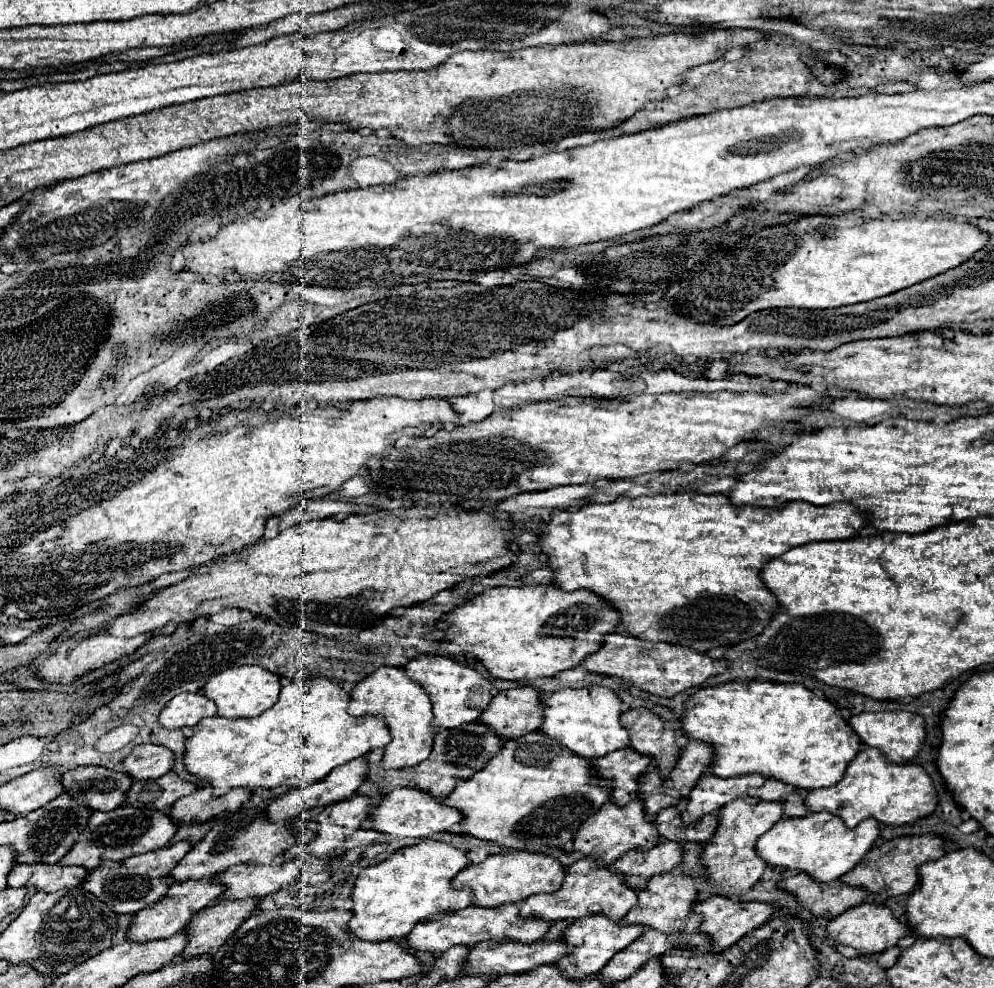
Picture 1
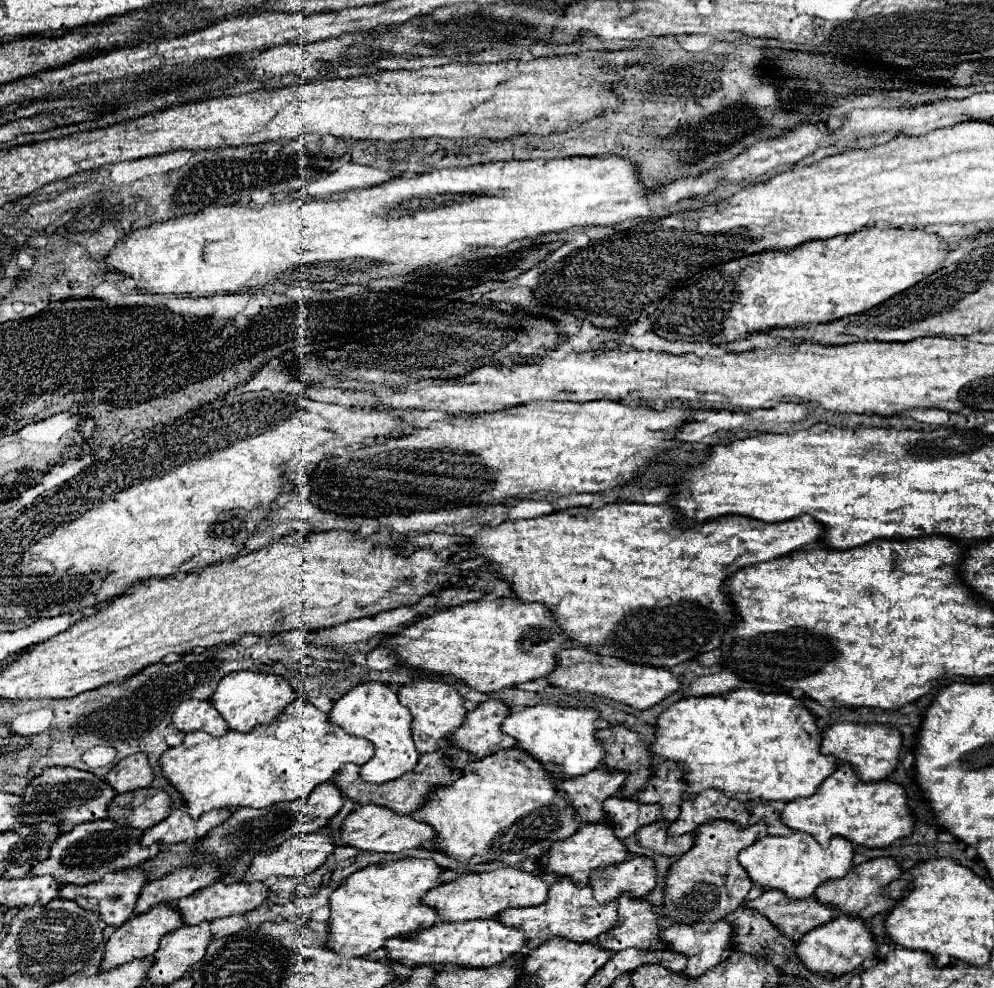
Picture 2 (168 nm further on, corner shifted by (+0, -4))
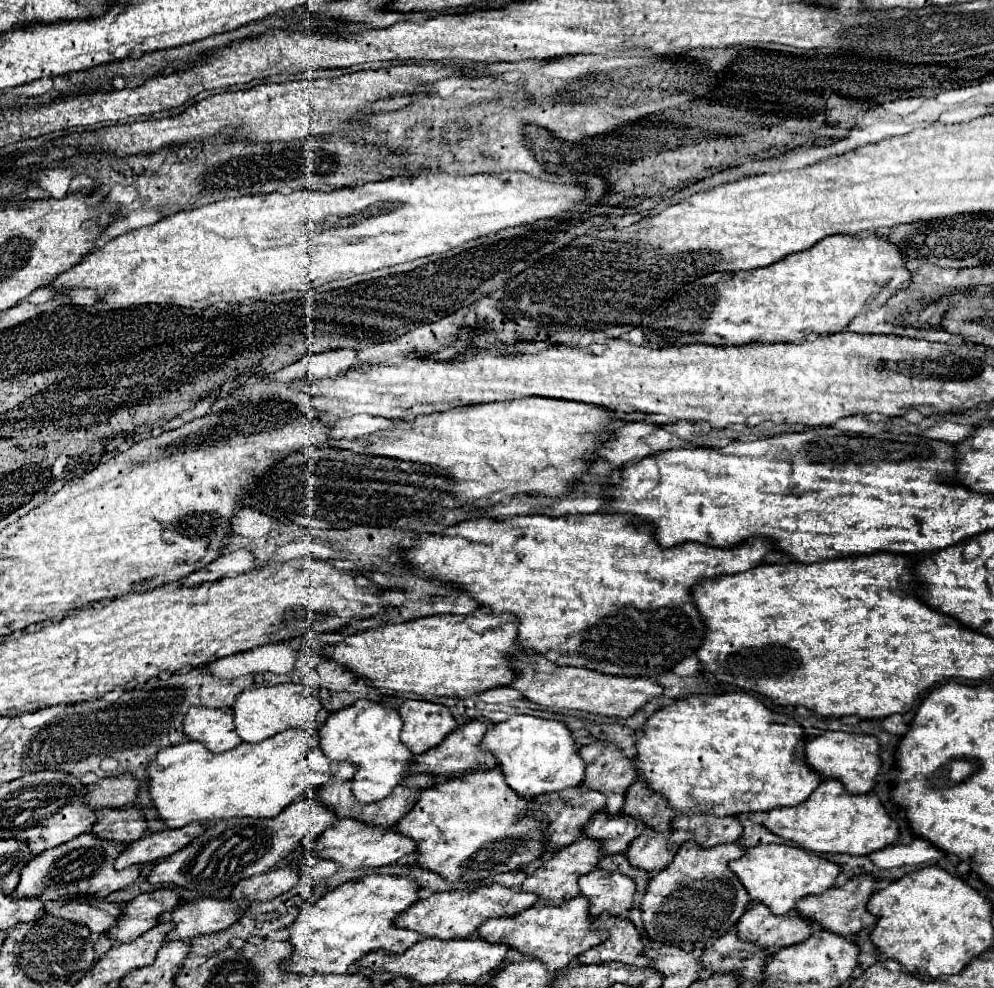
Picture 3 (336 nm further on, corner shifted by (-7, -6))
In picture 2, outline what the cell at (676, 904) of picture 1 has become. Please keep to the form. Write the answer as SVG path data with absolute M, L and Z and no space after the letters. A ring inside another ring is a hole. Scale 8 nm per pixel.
M623 895L617 899L617 903L619 903L617 925L611 931L599 935L595 945L599 945L601 949L609 949L613 953L627 947L635 947L639 951L667 947L666 943L661 943L657 939L659 913L651 911L651 905L647 901Z

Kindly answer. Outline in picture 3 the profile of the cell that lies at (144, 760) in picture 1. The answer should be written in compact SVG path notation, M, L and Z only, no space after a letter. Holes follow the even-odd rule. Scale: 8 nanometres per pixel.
M120 773L114 777L98 779L94 785L88 787L90 793L86 795L86 803L94 809L102 807L126 807L138 797L140 783L134 775Z

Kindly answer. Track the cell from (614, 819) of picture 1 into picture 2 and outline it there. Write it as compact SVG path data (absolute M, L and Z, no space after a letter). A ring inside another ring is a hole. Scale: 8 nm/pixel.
M589 823L589 825L581 825L579 831L575 831L575 835L567 837L567 839L563 839L551 847L551 851L547 853L547 861L543 865L543 871L555 873L557 877L569 877L573 883L583 887L589 881L591 869L619 863L619 861L629 859L629 857L631 855L627 853L623 841L615 839L613 827L609 823Z

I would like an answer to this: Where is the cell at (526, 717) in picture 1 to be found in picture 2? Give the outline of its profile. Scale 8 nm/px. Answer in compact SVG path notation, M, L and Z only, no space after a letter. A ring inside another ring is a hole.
M489 699L477 705L475 711L465 715L459 731L447 737L449 745L467 751L475 759L483 759L501 749L515 747L515 739L509 739L509 735L499 729L507 713L509 707L497 699Z

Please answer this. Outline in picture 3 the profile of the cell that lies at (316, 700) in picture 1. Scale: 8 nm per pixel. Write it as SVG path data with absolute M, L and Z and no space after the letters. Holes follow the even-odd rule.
M286 729L274 737L268 737L260 743L240 743L238 747L212 753L200 741L186 741L168 749L162 749L148 767L150 775L150 797L160 813L160 819L166 821L166 827L184 827L188 823L208 823L212 819L230 819L230 817L276 817L290 803L308 791L318 791L328 781L346 781L356 773L354 763L330 761L320 749L318 731L308 729Z

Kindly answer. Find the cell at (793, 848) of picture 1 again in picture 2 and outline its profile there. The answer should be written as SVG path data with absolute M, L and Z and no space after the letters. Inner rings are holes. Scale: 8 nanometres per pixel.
M791 833L787 837L765 835L739 853L739 863L747 871L753 885L763 889L779 889L789 899L797 901L811 897L823 881L845 877L853 865L853 845L843 837L835 837L829 847L823 849L811 835L805 833Z

